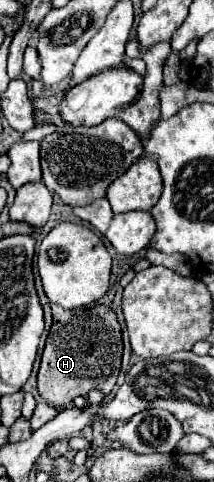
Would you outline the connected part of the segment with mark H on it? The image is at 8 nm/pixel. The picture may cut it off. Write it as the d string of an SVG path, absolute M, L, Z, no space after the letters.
M51 305L53 327L49 331L47 345L43 349L43 359L39 367L39 395L51 407L71 407L71 401L81 395L87 397L91 389L99 389L109 395L117 383L121 369L121 327L117 315L107 305L93 305L83 309L63 309Z

